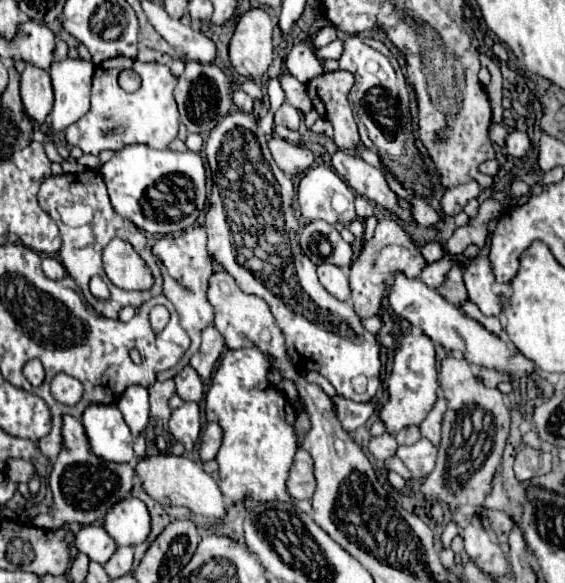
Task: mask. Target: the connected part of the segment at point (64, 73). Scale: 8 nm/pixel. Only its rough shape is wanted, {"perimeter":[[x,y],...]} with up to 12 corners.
{"perimeter":[[66,58],[52,64],[54,132],[90,108],[94,64]]}

